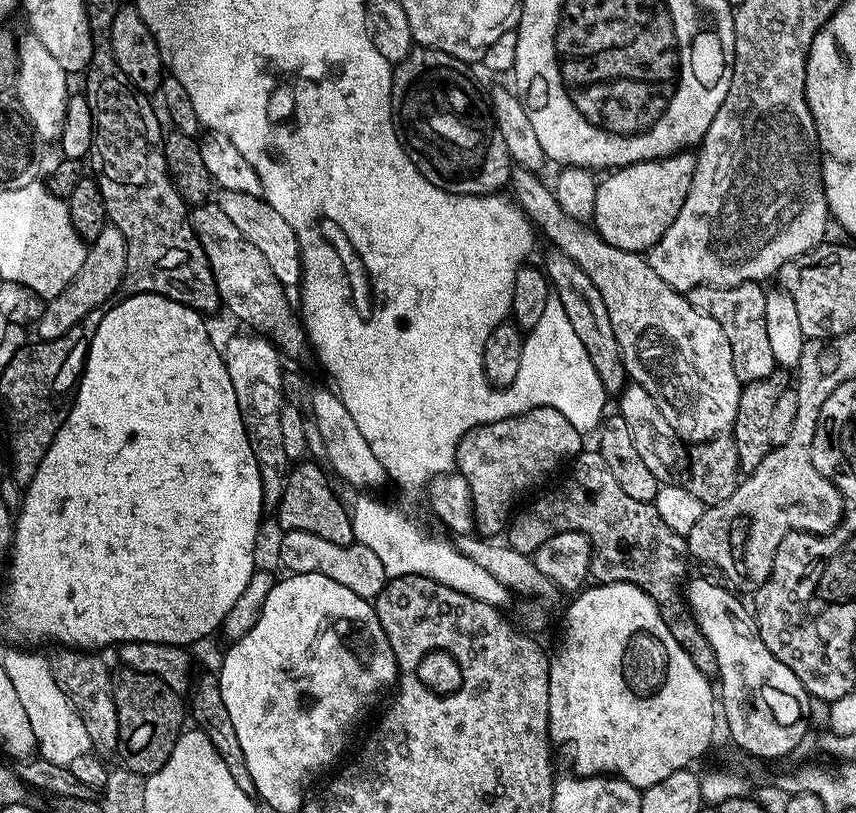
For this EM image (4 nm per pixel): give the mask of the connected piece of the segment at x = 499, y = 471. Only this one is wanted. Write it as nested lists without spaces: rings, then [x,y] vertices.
[[[532,408],[510,418],[502,418],[498,422],[490,422],[470,430],[456,447],[456,468],[466,478],[466,486],[470,486],[472,499],[472,516],[476,520],[475,531],[484,538],[496,538],[505,531],[513,515],[512,503],[527,488],[544,480],[563,460],[572,462],[585,447],[585,437],[557,408]]]

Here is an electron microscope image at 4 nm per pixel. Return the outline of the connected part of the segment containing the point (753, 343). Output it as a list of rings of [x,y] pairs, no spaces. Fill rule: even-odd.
[[[759,283],[739,284],[733,288],[691,288],[688,301],[699,312],[704,312],[722,326],[734,354],[734,370],[741,382],[761,380],[777,371],[778,365],[770,350],[770,337],[766,334],[766,298],[768,292]]]

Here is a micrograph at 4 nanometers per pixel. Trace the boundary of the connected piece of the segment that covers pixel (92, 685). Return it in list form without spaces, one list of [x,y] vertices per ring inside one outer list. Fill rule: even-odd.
[[[61,647],[56,651],[60,652],[51,653],[50,663],[54,682],[58,682],[58,690],[66,694],[78,718],[82,718],[82,726],[86,726],[86,734],[90,734],[93,749],[97,753],[115,753],[120,747],[120,735],[118,734],[118,714],[112,697],[113,673],[108,672],[107,662],[100,657],[103,655],[79,648]]]

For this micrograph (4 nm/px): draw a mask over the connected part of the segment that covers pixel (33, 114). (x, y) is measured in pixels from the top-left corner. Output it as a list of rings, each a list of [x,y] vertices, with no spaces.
[[[27,30],[21,32],[21,36],[18,36],[15,41],[20,61],[16,71],[14,99],[28,117],[28,123],[32,125],[35,135],[41,141],[56,142],[59,141],[62,126],[66,122],[70,74],[66,70],[62,70],[62,66],[58,66],[58,61],[46,51],[46,46],[34,33]]]

